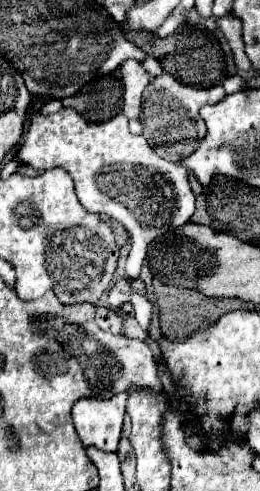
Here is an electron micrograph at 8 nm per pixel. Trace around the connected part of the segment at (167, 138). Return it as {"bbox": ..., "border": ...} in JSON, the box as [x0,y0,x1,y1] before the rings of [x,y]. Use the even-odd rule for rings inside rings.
{"bbox":[141,73,225,161],"border":[[[169,73],[153,77],[143,91],[143,109],[141,123],[143,135],[147,143],[155,149],[155,153],[167,161],[181,161],[191,155],[205,137],[205,121],[199,115],[199,109],[207,103],[219,103],[225,97],[225,89],[221,85],[209,89],[195,89],[189,85],[181,85]]]}

